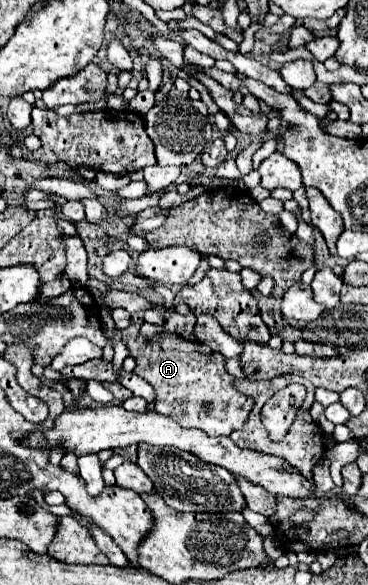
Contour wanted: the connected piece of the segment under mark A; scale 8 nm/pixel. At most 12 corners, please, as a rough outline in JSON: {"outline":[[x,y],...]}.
{"outline":[[176,333],[128,337],[156,411],[230,435],[254,399],[226,357]]}

